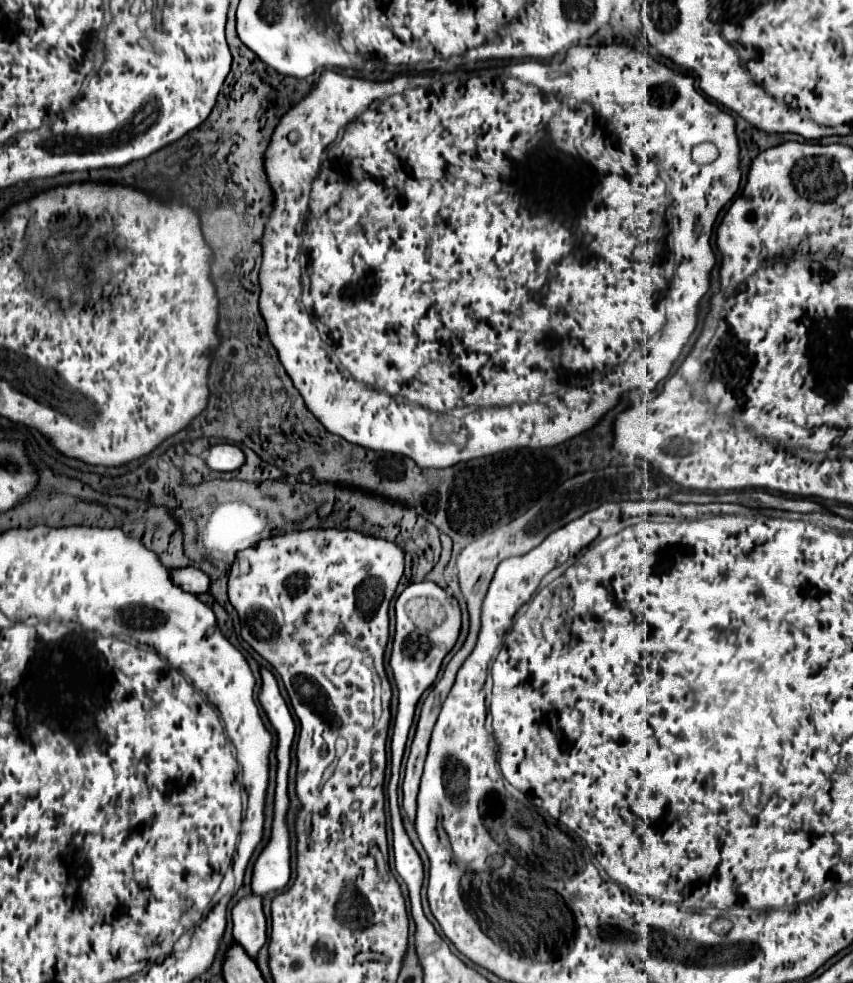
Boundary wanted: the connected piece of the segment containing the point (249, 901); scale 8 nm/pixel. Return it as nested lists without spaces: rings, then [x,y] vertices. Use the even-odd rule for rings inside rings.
[[[250,895],[240,899],[232,909],[234,921],[234,939],[244,951],[256,959],[258,951],[266,943],[266,917],[262,913],[262,899],[258,895]]]

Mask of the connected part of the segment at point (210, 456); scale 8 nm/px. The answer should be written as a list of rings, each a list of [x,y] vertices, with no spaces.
[[[216,443],[206,449],[204,461],[212,471],[234,471],[244,463],[244,453],[236,445]]]

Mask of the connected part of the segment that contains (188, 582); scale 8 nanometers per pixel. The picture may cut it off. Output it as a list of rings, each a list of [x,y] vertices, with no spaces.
[[[186,567],[186,569],[172,569],[172,579],[178,583],[184,591],[200,595],[206,593],[210,587],[210,577],[196,567]]]

